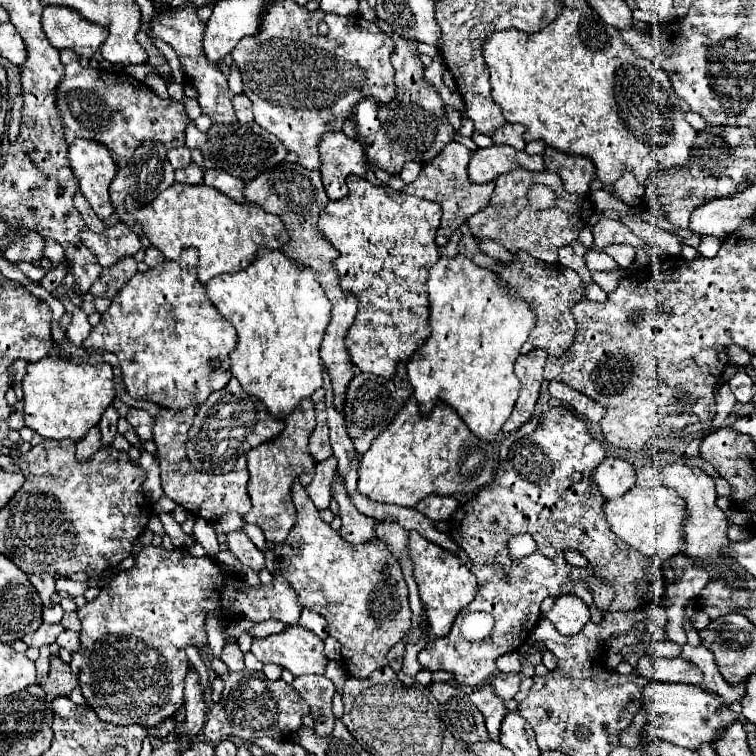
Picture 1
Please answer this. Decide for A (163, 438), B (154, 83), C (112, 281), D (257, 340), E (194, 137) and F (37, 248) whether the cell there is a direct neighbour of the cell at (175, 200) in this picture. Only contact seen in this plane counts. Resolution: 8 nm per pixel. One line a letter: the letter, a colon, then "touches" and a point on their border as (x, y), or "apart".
A: apart
B: apart
C: apart
D: touches (246, 266)
E: apart
F: apart

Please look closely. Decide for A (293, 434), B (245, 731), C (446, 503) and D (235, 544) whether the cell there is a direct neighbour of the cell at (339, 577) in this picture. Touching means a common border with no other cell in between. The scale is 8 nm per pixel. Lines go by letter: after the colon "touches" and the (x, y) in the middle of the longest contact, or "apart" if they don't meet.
A: touches (294, 507)
B: apart
C: apart
D: apart

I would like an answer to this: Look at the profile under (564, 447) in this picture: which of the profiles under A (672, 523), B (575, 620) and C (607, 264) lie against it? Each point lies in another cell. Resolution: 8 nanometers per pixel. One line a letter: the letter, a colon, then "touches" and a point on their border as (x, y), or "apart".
A: touches (625, 541)
B: touches (581, 600)
C: apart

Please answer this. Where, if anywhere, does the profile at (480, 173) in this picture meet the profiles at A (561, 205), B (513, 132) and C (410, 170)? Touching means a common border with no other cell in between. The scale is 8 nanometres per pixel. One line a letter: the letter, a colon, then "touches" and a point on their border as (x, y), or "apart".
A: touches (518, 168)
B: touches (509, 146)
C: apart

